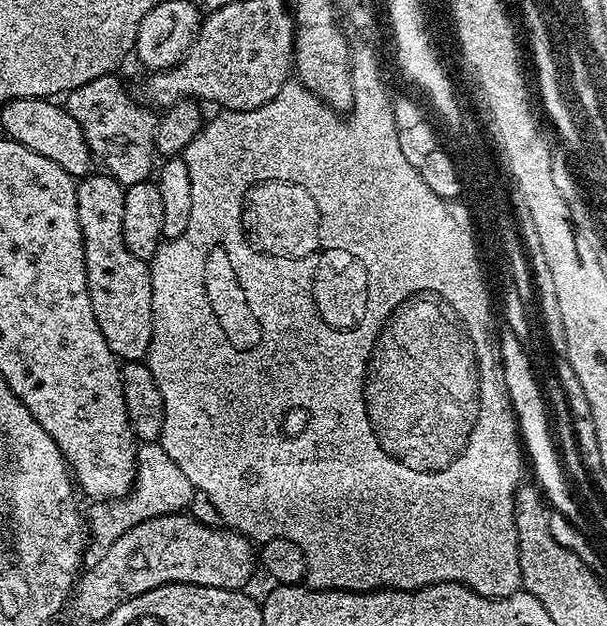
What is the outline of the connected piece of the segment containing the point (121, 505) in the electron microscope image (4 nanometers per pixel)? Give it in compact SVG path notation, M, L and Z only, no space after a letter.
M161 441L149 443L150 459L139 461L138 472L133 490L124 498L116 498L108 502L95 501L88 510L88 534L91 539L99 542L99 547L110 546L124 532L136 528L149 518L164 516L165 514L181 514L189 511L190 501L194 495L194 485L180 467L172 461L172 456L164 452Z

